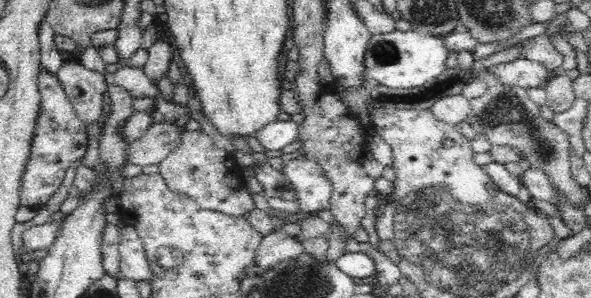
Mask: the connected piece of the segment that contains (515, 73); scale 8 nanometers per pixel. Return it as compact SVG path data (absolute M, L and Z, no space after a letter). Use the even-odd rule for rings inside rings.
M516 56L516 59L510 62L489 68L489 76L493 75L498 82L526 89L544 87L552 74L546 66L520 56Z

